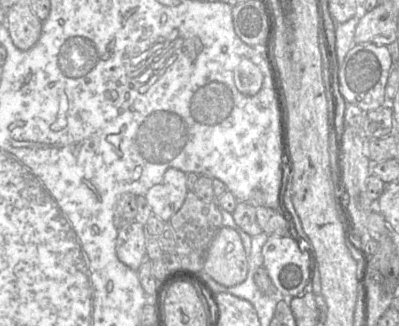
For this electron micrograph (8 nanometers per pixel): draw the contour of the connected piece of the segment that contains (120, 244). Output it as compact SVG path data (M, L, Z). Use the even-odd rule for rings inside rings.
M137 221L118 229L116 254L118 259L129 268L138 271L147 259L147 233L145 225Z

